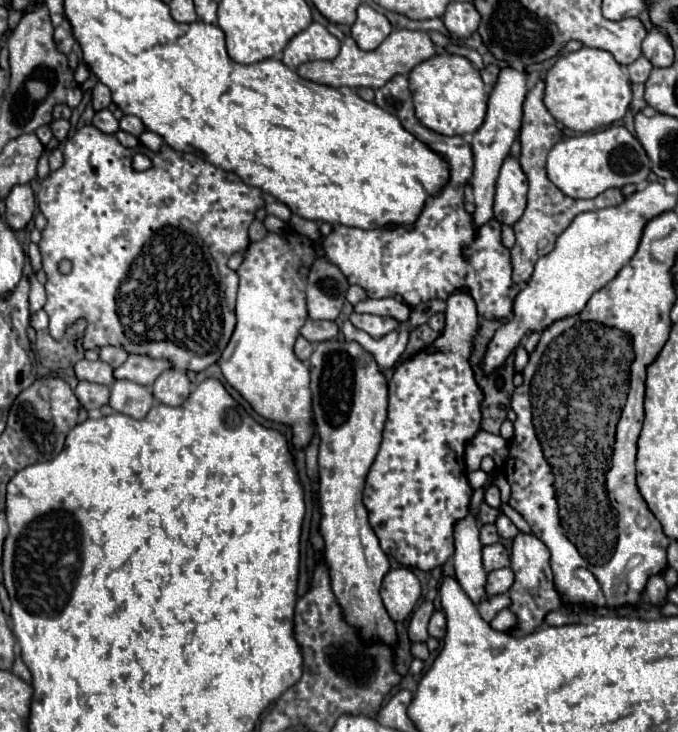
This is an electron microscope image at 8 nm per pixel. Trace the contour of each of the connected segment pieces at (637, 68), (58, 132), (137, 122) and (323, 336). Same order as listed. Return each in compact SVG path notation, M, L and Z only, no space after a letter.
M640 56L640 58L636 58L632 64L628 64L628 72L630 72L630 80L632 80L632 82L644 84L644 82L648 80L648 76L650 76L650 70L652 70L652 64L650 64L650 60L644 58L644 56Z
M54 120L54 122L50 124L50 128L52 128L56 140L58 140L58 142L64 142L66 136L68 136L68 130L70 130L70 122L68 122L68 120Z
M122 116L120 118L120 128L128 134L134 134L134 136L140 136L144 132L144 124L138 116Z
M306 320L306 324L300 328L300 334L308 340L308 342L324 342L324 340L332 340L338 334L338 326L336 322L314 322L314 320Z

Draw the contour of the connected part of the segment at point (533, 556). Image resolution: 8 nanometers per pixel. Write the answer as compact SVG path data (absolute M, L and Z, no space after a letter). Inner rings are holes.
M518 532L514 536L512 566L510 568L516 574L516 580L514 580L512 588L508 590L508 594L512 598L510 610L518 616L518 626L512 628L512 634L526 636L526 634L532 634L544 622L544 616L550 610L562 608L562 600L554 588L554 578L552 578L552 570L550 570L550 552L536 536L524 534L524 532Z

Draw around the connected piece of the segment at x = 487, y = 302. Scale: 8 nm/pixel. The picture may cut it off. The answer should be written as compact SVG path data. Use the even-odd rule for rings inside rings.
M398 74L392 80L388 80L382 88L376 90L376 100L380 108L386 112L394 114L400 118L402 126L412 132L418 140L426 142L432 150L440 152L448 162L450 162L450 180L446 188L440 192L440 196L428 198L424 212L420 214L414 230L404 230L404 228L384 228L384 230L360 230L360 228L348 228L348 226L334 226L332 234L324 238L324 250L326 258L334 262L344 276L348 278L350 284L358 284L368 292L368 298L388 298L388 296L402 296L404 302L414 308L420 302L428 302L432 298L446 300L448 294L452 294L456 288L470 288L472 298L476 300L478 314L482 318L494 320L494 318L508 318L512 314L512 302L520 288L512 282L512 266L510 266L510 250L504 248L500 240L500 222L490 220L480 228L476 234L472 228L472 216L464 210L464 186L468 184L472 176L472 150L470 146L460 138L460 136L442 136L436 134L434 130L426 128L420 124L420 120L414 116L414 106L412 106L412 94L408 90L408 78Z

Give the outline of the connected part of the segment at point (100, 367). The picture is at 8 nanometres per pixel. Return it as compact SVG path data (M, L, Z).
M78 360L76 366L74 366L74 372L76 372L78 380L98 382L98 384L112 384L114 382L112 366L106 364L106 362L102 362L102 360L96 360L96 362Z

